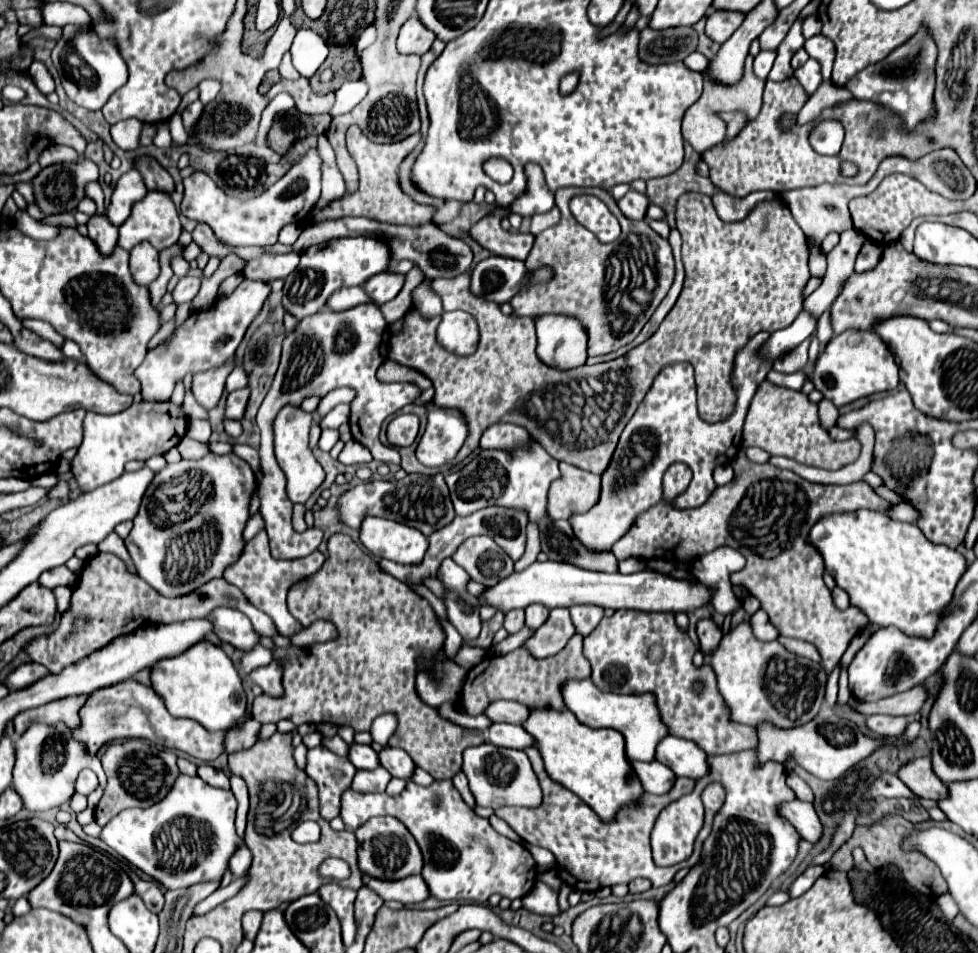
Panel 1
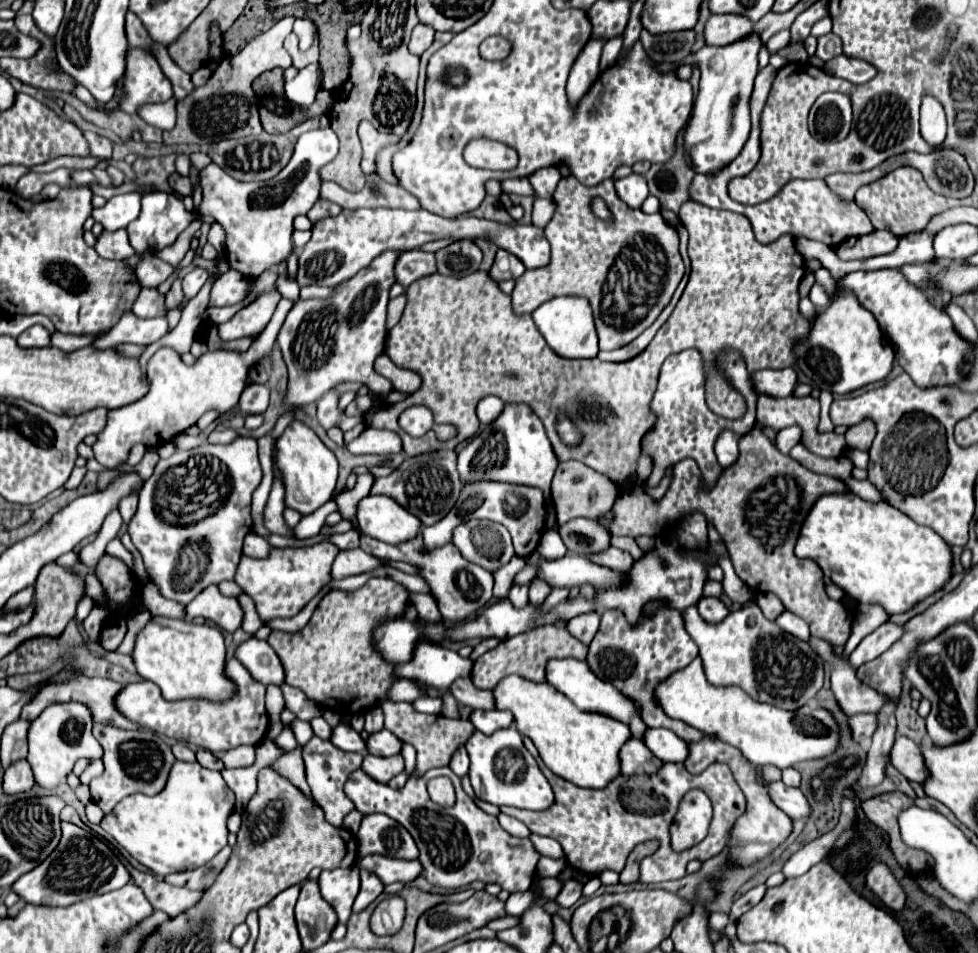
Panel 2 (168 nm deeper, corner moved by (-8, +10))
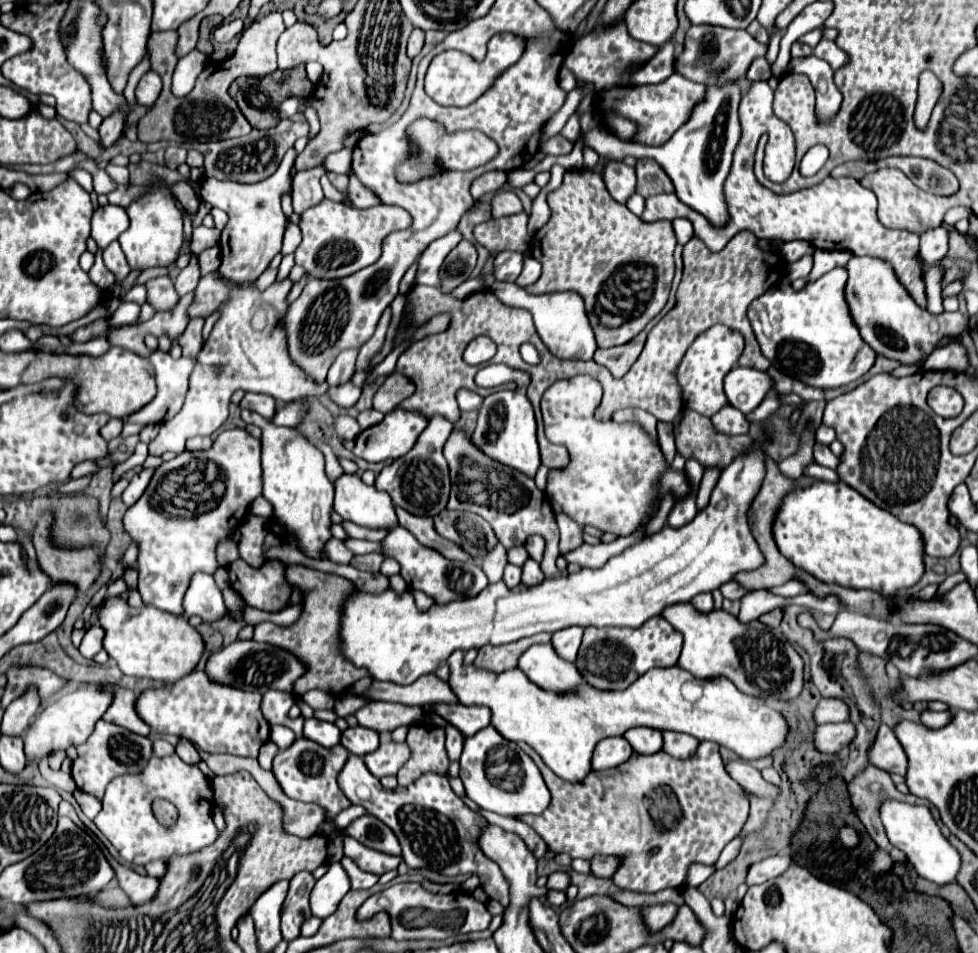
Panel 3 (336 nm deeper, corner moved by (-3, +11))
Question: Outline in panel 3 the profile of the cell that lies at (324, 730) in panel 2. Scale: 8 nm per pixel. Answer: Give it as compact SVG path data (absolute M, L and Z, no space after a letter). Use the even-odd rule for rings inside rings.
M267 691L261 699L261 713L269 721L269 725L285 725L289 727L297 737L303 733L303 717L291 719L288 712L295 704L293 695L282 691Z

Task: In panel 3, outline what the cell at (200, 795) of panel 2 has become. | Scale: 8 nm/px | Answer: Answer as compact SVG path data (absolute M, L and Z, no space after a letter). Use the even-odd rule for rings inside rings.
M153 755L139 775L119 775L109 783L103 797L103 809L93 821L127 863L145 865L153 859L167 861L171 855L187 855L211 845L219 835L211 819L211 809L211 783L197 765L187 765L177 755ZM157 797L171 801L179 809L175 827L165 829L153 817L151 803Z

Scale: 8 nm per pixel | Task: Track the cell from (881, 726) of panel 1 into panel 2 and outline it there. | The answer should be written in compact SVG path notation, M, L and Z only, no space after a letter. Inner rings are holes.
M856 714L856 716L850 716L848 724L852 728L852 734L854 734L856 742L864 742L866 738L870 740L872 734L876 732L876 714Z

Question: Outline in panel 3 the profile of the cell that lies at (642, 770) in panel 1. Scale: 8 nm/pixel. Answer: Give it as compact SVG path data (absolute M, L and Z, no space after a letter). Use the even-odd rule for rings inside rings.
M611 737L611 739L601 739L595 747L595 755L591 757L591 767L593 769L611 769L619 767L631 757L633 749L629 747L625 737Z

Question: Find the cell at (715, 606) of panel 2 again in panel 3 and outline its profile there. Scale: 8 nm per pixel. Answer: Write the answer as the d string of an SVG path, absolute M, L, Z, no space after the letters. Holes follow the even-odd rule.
M711 593L695 595L695 599L691 599L691 603L693 603L695 609L699 609L699 611L703 611L703 613L713 611L713 597L711 597Z

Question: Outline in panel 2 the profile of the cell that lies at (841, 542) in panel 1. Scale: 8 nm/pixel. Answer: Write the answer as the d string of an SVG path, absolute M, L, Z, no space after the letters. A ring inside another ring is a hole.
M826 494L804 520L800 538L796 542L796 556L812 558L820 564L824 574L832 578L850 598L860 604L880 604L888 614L902 614L912 610L924 598L940 592L952 578L952 548L928 526L920 526L910 516L904 516L888 502L868 502L856 494Z

